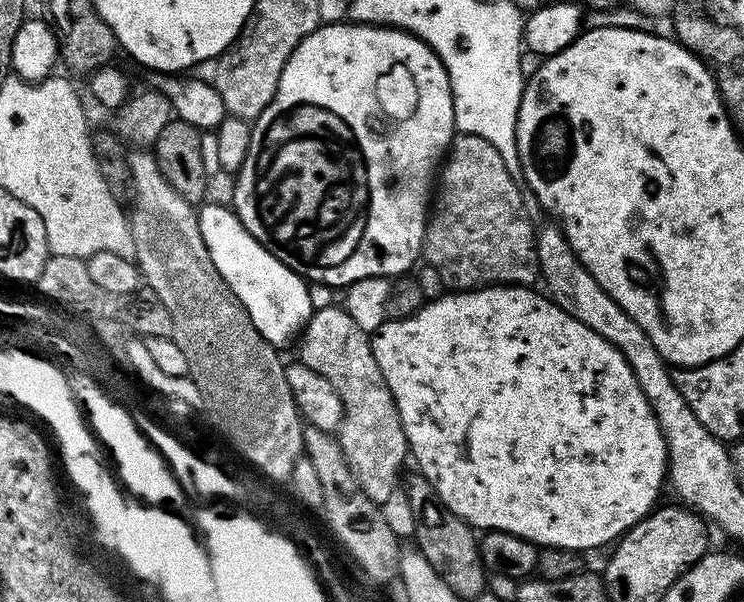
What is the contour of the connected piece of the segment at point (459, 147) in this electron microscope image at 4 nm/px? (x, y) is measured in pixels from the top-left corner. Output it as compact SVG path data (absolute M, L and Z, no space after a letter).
M465 132L453 135L446 159L438 172L438 187L434 192L434 203L424 230L422 249L427 267L438 270L445 289L470 292L474 288L486 288L493 284L532 286L540 280L537 229L532 228L528 208L524 205L525 193L522 188L520 193L519 187L521 185L517 177L506 170L502 154L498 154L498 150L494 150L494 146L486 142L486 138L478 138L478 134Z

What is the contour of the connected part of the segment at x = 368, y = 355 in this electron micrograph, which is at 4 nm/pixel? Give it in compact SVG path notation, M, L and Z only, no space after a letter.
M333 306L313 311L308 325L304 327L303 333L299 337L299 344L299 363L310 366L310 370L314 370L314 374L322 374L322 378L326 378L330 382L330 386L334 386L334 390L338 390L338 398L342 398L344 417L340 423L338 441L350 470L360 483L361 490L376 504L384 504L386 498L390 498L390 494L397 491L398 479L402 474L399 470L404 464L404 459L406 461L409 459L410 449L406 434L402 430L402 418L398 418L398 406L390 394L390 386L386 386L386 378L382 374L382 370L378 370L378 362L374 362L369 333L360 329L343 307Z

